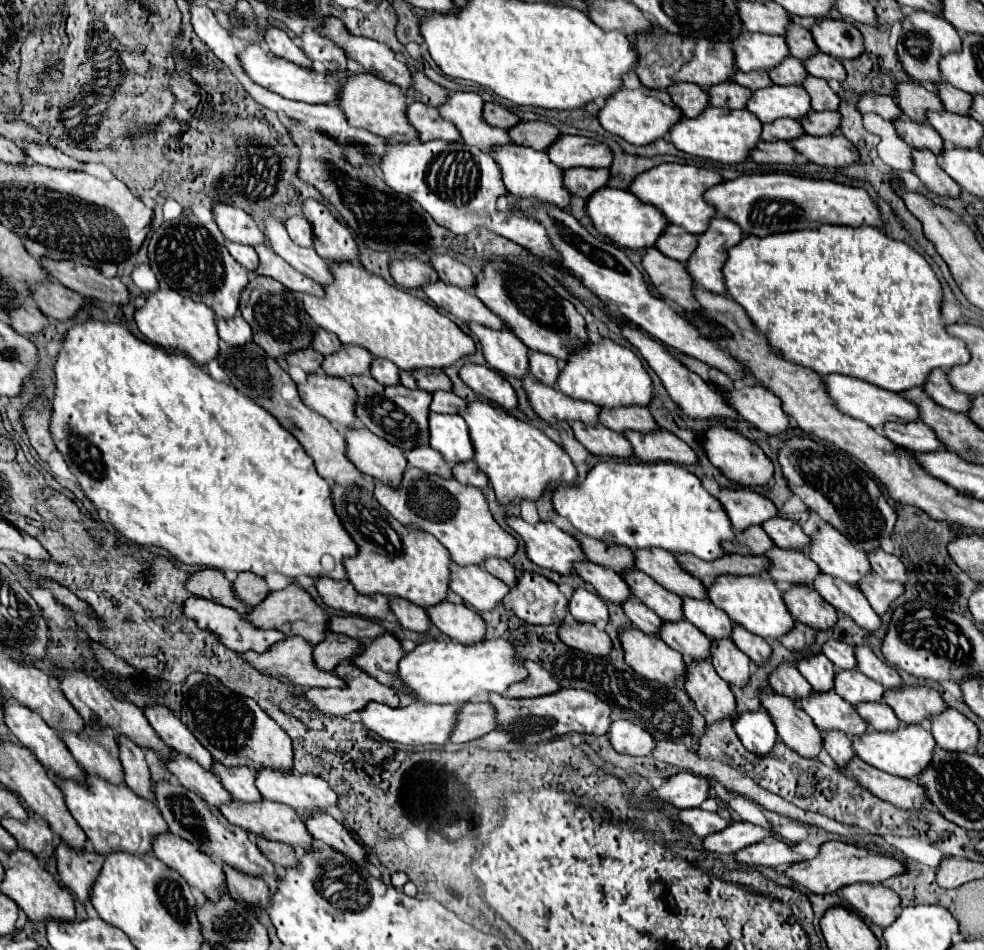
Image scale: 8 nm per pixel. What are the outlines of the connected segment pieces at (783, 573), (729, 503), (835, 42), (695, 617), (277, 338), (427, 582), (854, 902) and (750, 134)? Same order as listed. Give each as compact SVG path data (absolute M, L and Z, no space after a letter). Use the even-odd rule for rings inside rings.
M774 546L766 556L772 560L770 576L774 580L786 580L796 586L812 586L816 576L820 576L820 568L816 568L810 556L800 550L790 552Z
M724 488L718 494L718 500L726 508L732 528L736 532L744 532L750 526L760 526L766 520L780 516L778 508L770 498L760 496L758 492L752 492L752 490Z
M824 18L812 26L812 36L820 52L840 60L854 60L864 52L864 36L854 24L844 20Z
M686 598L684 616L712 640L726 640L732 634L732 622L728 620L728 614L712 606L708 600Z
M252 274L248 286L240 298L240 314L250 324L254 332L254 342L266 350L268 356L274 360L280 356L288 356L288 352L298 352L312 346L314 338L314 320L304 312L300 304L300 294L284 288L278 280Z
M332 486L332 498L344 528L350 532L360 550L354 558L344 560L348 578L360 594L398 596L422 608L430 608L446 600L450 590L448 580L452 558L434 536L398 524L398 520L380 508L374 496L360 488Z
M852 884L844 886L840 894L846 906L858 910L882 928L890 926L898 916L896 908L900 904L900 898L882 884Z
M708 106L704 114L698 118L682 118L670 132L670 140L676 144L678 150L688 152L692 156L708 158L722 164L740 164L750 160L750 152L762 140L762 122L752 116L752 112L744 110L728 110L728 108L714 108Z

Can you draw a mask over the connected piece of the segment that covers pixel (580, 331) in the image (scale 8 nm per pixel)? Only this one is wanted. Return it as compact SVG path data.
M496 258L484 264L484 278L478 280L474 294L494 312L498 314L506 326L530 348L536 352L550 354L562 362L568 360L572 352L584 348L588 340L584 318L576 312L570 300L558 296L536 272L528 270L522 264Z

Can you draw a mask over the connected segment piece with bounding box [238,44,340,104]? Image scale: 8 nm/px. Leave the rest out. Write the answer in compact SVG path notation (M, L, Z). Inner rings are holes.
M250 44L246 46L240 54L240 66L244 68L244 72L248 74L248 78L252 78L256 84L284 96L290 100L300 100L300 102L336 102L338 100L338 92L340 88L336 84L328 84L326 82L326 74L322 72L314 72L308 68L300 68L288 60L282 60L278 56L274 56L270 50L260 48L258 44Z

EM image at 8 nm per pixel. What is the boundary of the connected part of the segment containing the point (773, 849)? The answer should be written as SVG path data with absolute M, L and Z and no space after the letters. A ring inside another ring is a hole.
M774 840L772 844L750 844L734 854L738 864L744 866L788 866L792 862L798 862L800 858L790 852L790 846L782 840Z

